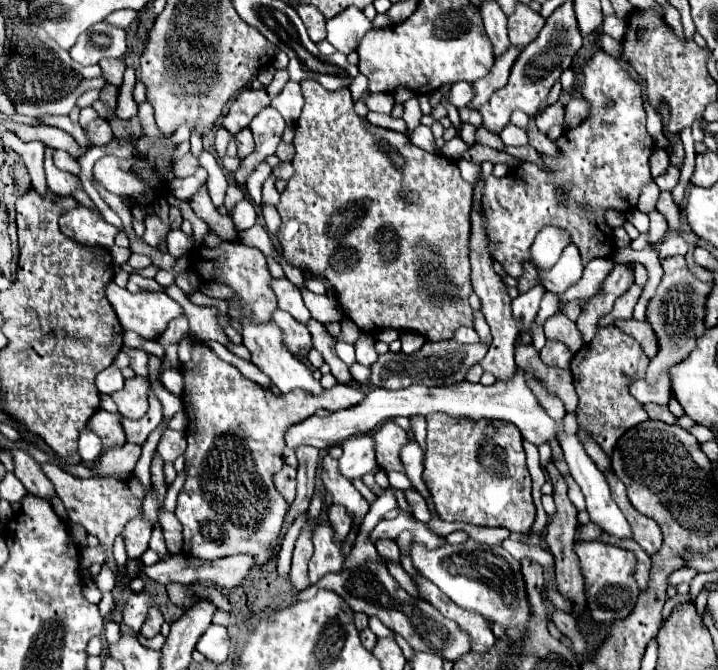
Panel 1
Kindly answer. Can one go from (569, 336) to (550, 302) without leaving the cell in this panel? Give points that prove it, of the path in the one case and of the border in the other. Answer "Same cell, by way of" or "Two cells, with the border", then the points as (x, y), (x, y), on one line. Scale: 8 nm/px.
Two cells, with the border (543, 327), (544, 323), (551, 316), (554, 316), (556, 313), (561, 312)

